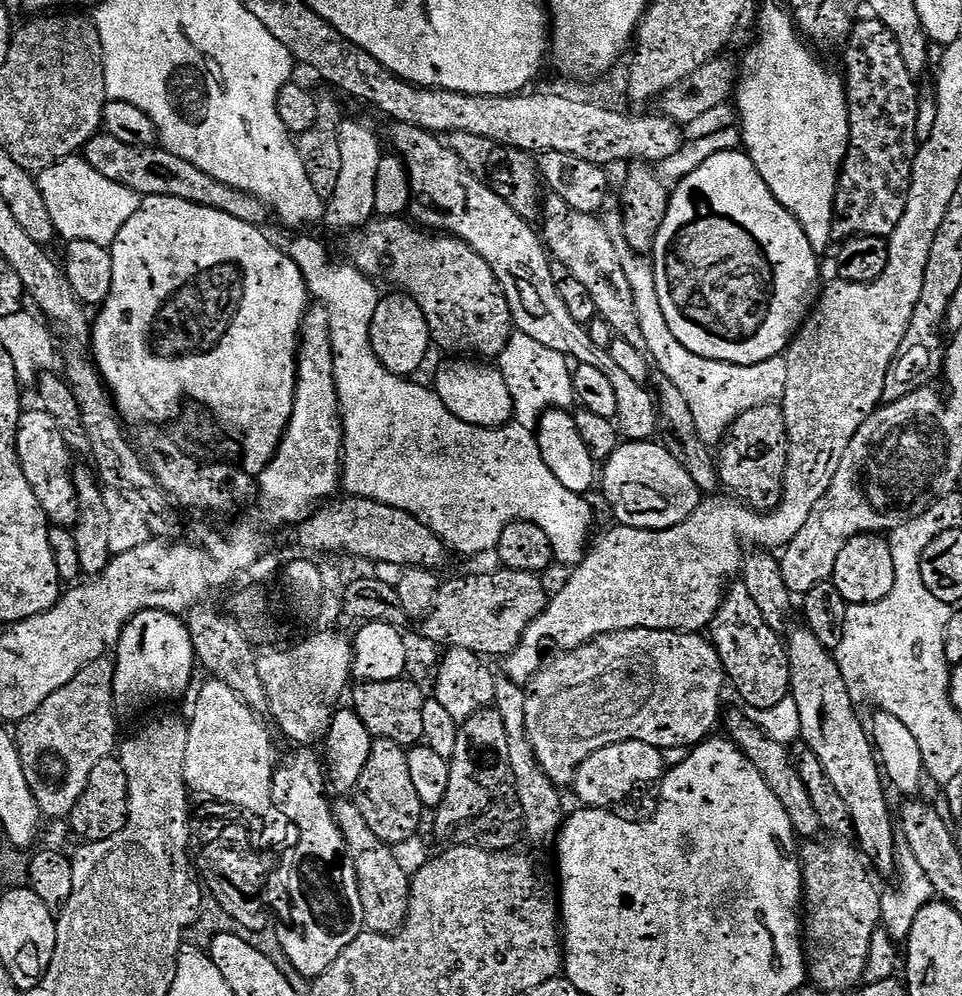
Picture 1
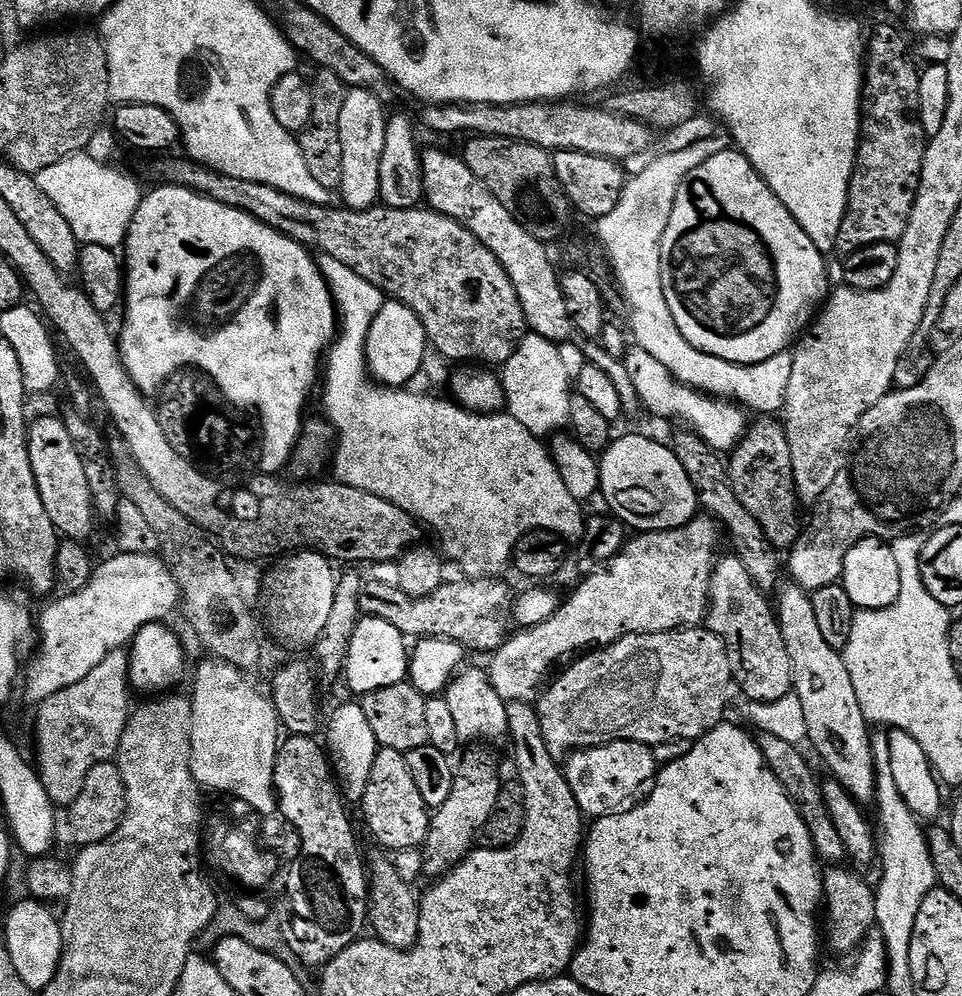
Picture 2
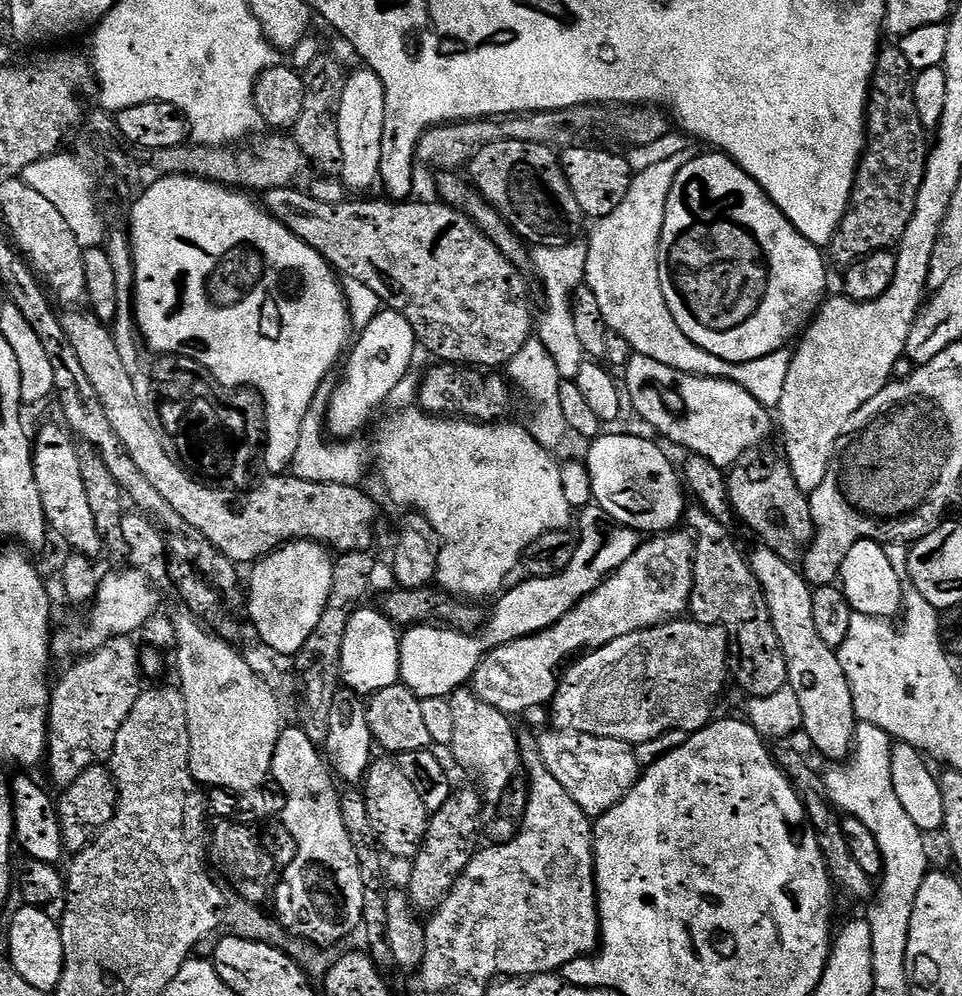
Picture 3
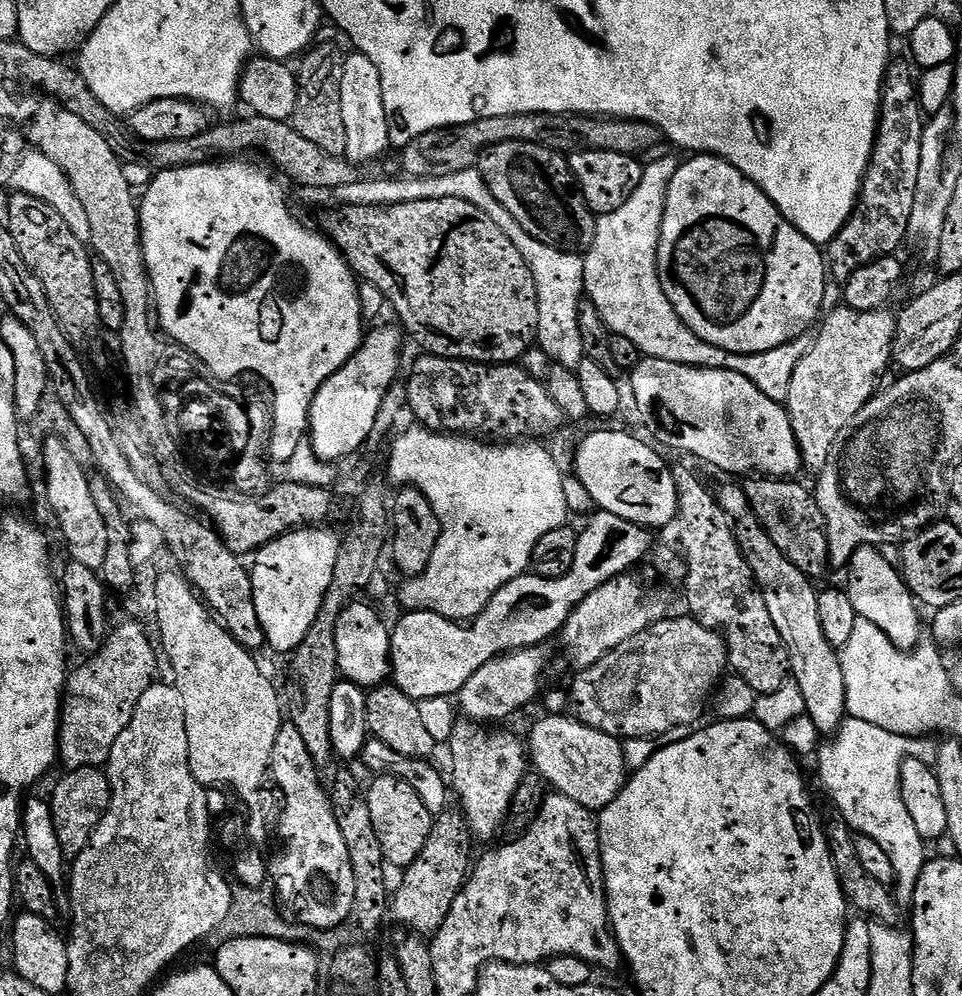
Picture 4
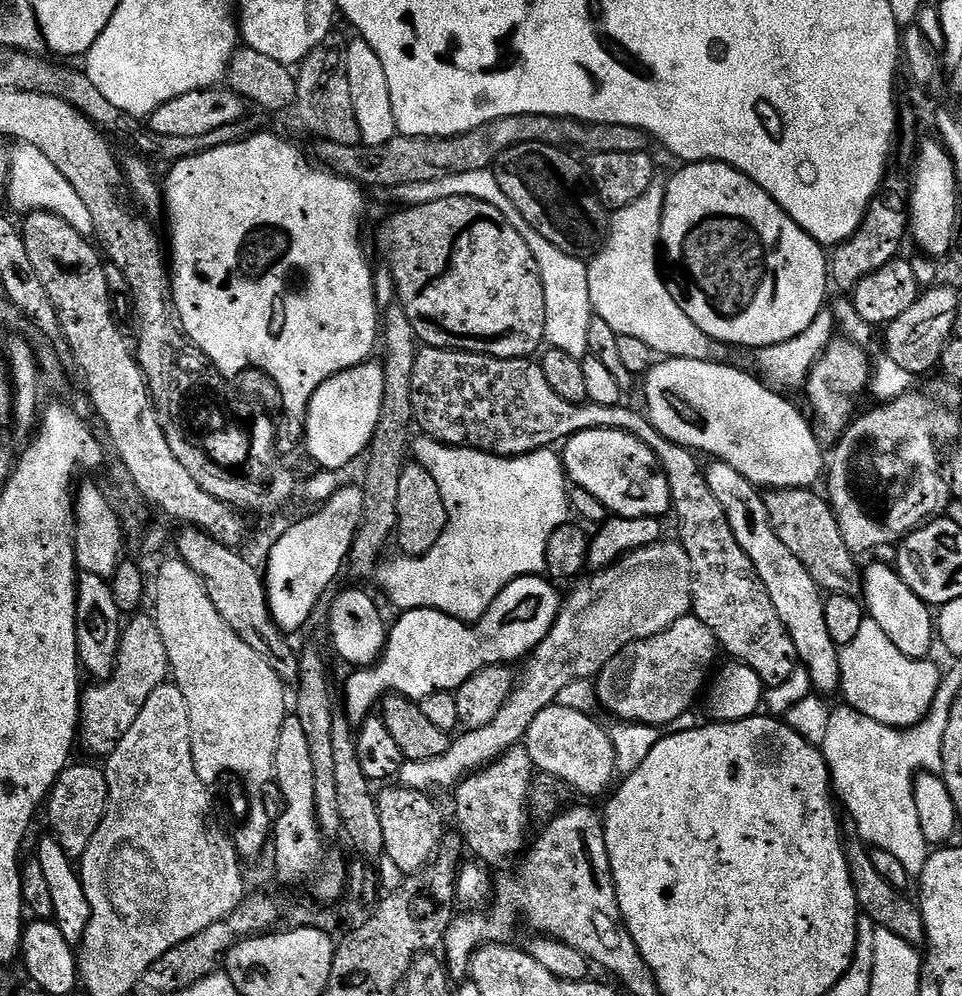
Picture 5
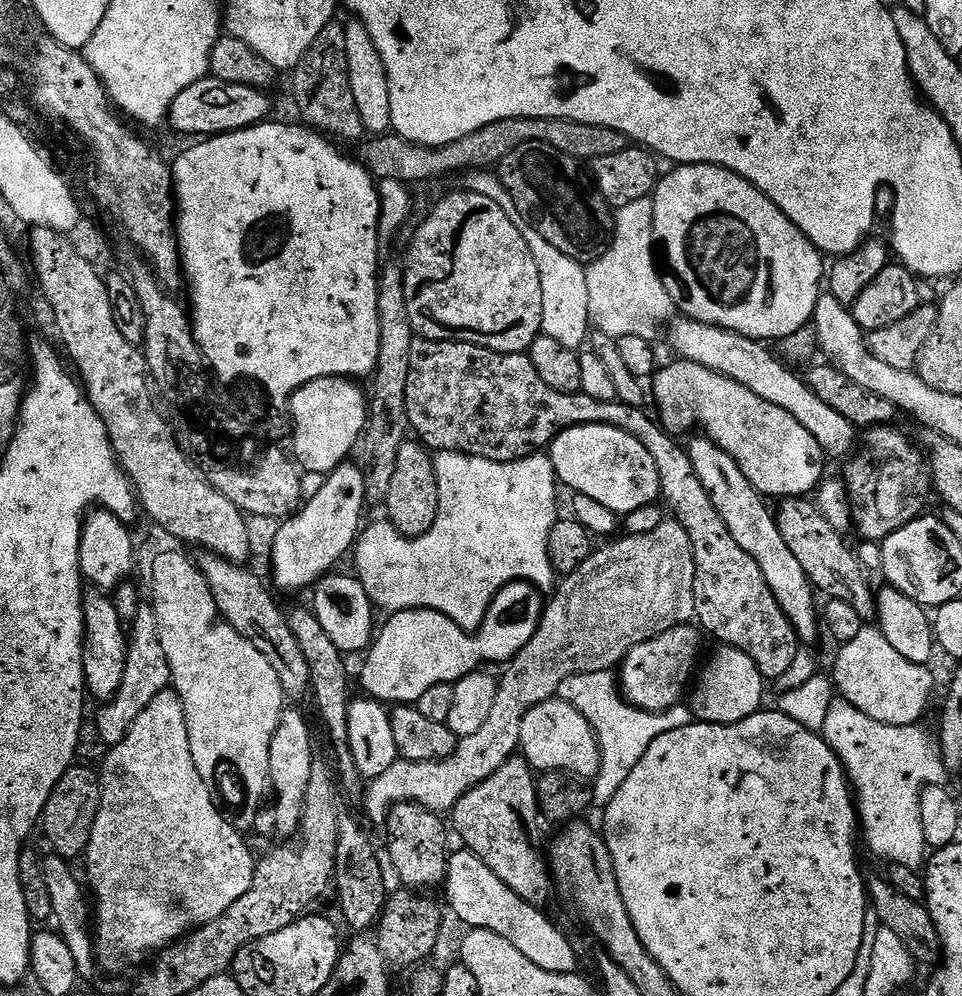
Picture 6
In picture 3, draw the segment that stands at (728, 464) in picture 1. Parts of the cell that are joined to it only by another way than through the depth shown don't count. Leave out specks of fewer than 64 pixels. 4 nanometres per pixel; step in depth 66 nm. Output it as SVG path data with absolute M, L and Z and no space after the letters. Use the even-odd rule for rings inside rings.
M747 452L739 465L727 473L728 501L732 504L733 513L744 519L745 526L760 539L757 541L763 547L774 550L774 554L786 561L803 561L816 533L809 497L798 486L787 459L776 457L772 452L763 452Z

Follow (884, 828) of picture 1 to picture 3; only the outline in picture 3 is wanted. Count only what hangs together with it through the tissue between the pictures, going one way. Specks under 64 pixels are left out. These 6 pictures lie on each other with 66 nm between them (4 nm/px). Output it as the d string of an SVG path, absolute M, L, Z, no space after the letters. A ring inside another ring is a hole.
M756 546L752 556L750 552L750 563L768 603L774 630L784 648L788 667L787 687L798 694L799 705L802 706L802 730L810 736L815 751L832 760L828 762L847 761L854 748L858 723L854 698L850 694L850 682L846 682L837 649L822 642L815 629L813 589L801 569L774 554L774 550Z

